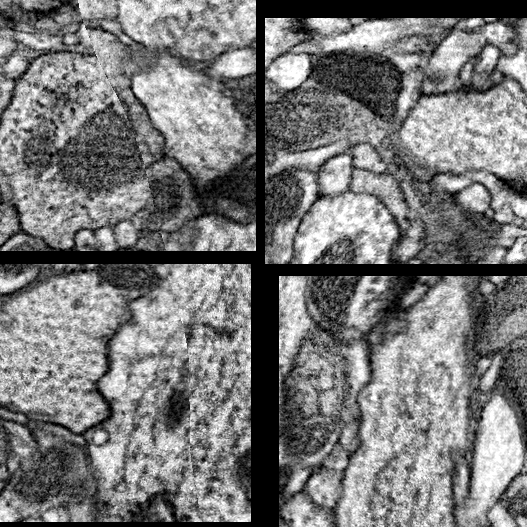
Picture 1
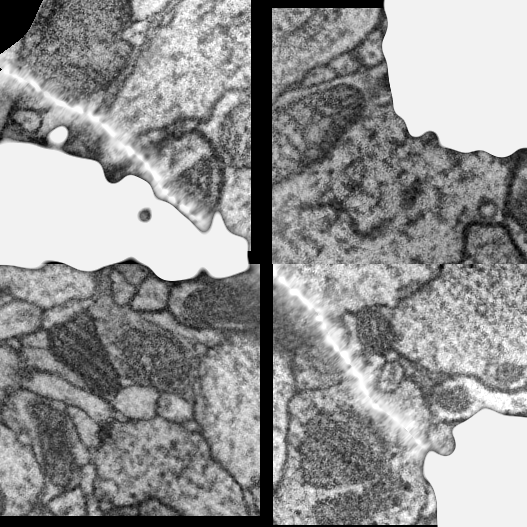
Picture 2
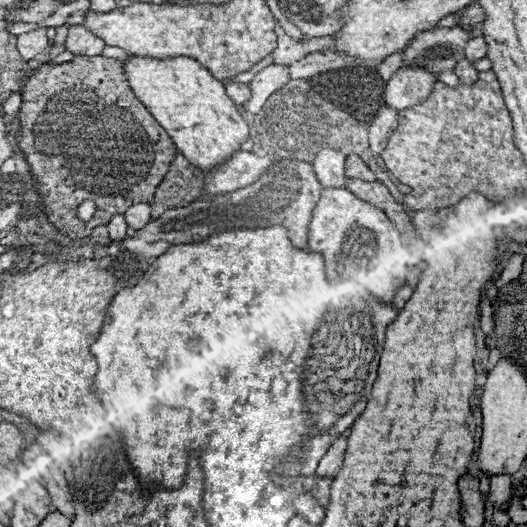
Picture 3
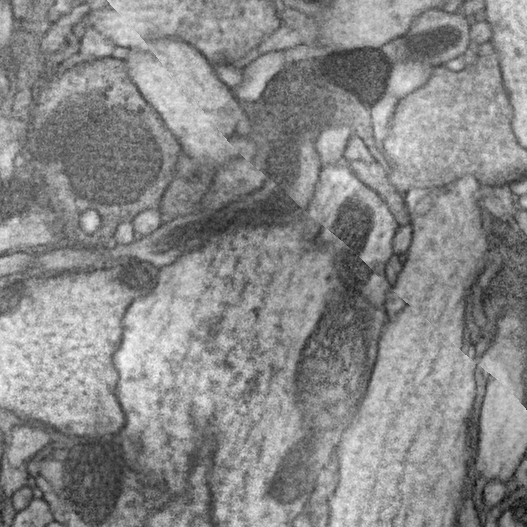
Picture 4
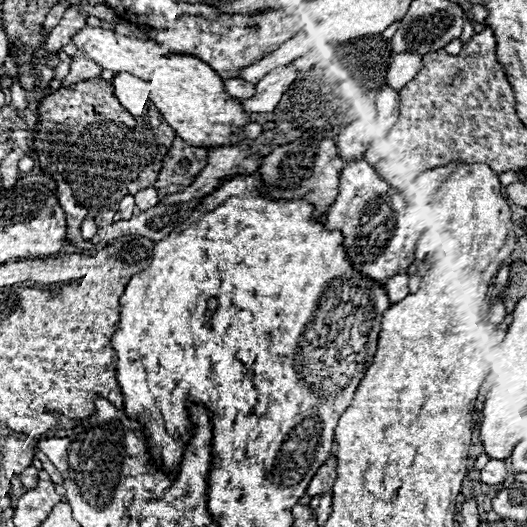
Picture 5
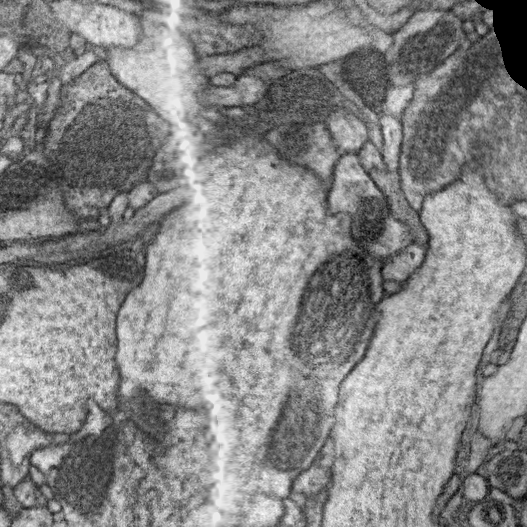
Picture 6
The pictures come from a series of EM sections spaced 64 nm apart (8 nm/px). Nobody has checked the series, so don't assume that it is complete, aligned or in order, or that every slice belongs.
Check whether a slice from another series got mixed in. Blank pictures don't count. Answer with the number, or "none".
none

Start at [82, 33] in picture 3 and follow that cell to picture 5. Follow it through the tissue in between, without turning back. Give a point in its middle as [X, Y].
[82, 69]

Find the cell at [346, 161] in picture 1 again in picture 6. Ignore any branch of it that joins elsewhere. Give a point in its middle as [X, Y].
[349, 129]

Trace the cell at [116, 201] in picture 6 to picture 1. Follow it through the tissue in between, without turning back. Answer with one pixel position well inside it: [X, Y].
[107, 244]

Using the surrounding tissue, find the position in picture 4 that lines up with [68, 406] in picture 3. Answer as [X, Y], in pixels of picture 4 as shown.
[88, 410]

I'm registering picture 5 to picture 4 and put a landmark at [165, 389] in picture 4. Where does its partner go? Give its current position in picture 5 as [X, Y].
[163, 370]

